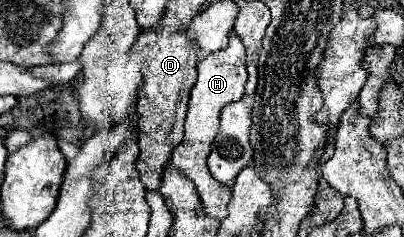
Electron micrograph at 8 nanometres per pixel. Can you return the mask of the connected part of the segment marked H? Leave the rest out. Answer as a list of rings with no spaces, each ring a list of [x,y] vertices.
[[[231,35],[227,49],[207,55],[197,65],[197,81],[191,89],[189,109],[187,109],[187,119],[185,119],[185,137],[183,137],[181,145],[177,145],[173,149],[173,155],[169,161],[183,177],[187,177],[195,185],[197,195],[203,205],[203,213],[211,219],[227,217],[227,203],[231,201],[231,187],[217,185],[217,181],[211,177],[211,173],[207,169],[207,157],[209,157],[213,139],[219,131],[223,107],[239,101],[245,95],[245,89],[243,89],[245,83],[247,83],[245,47],[237,35]]]

